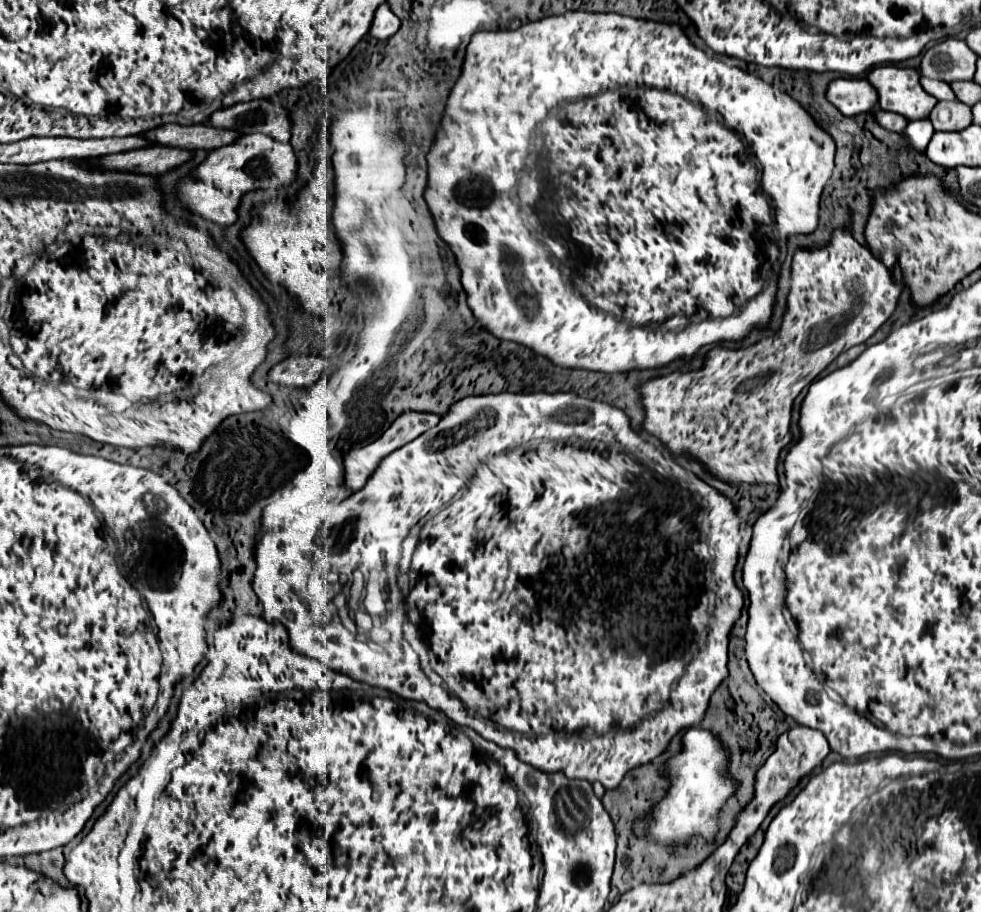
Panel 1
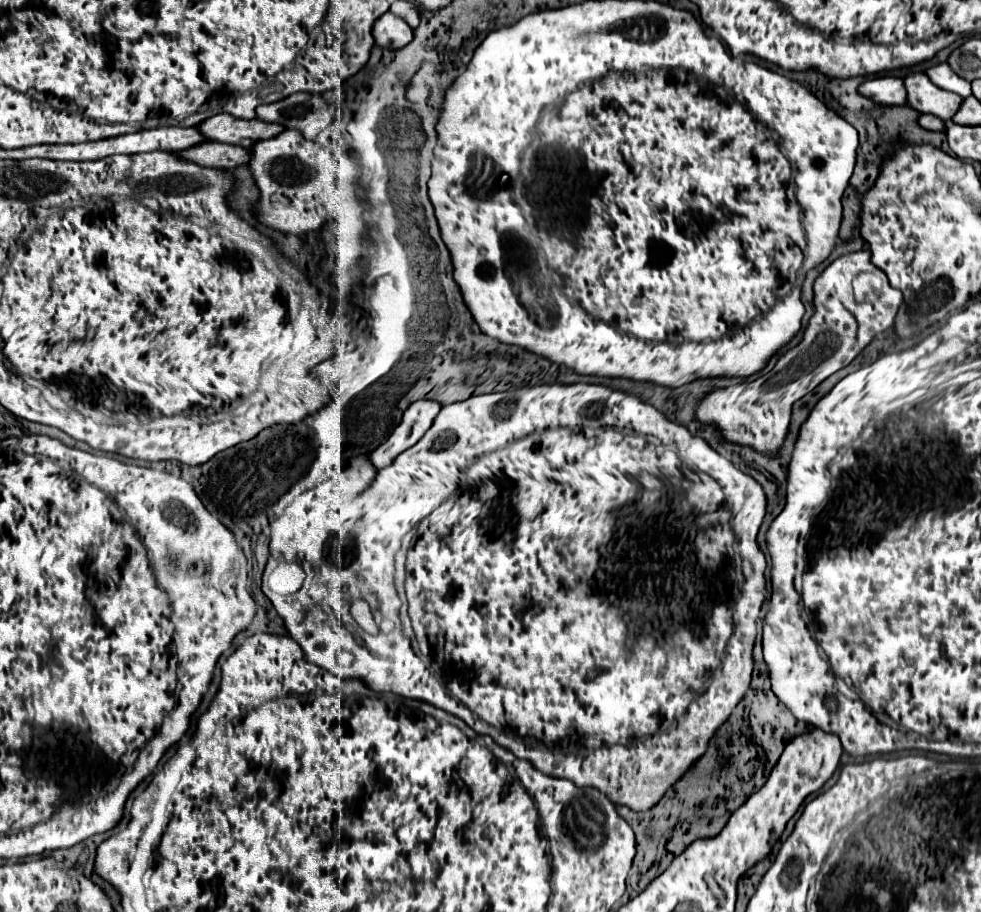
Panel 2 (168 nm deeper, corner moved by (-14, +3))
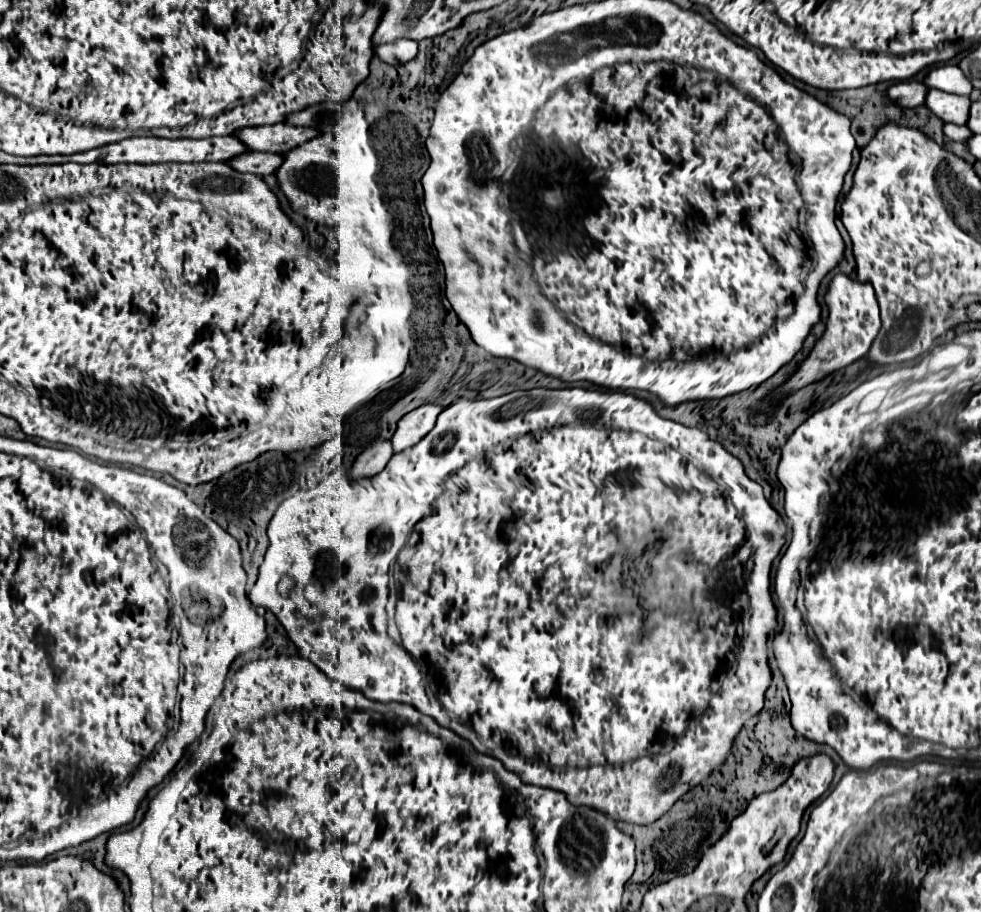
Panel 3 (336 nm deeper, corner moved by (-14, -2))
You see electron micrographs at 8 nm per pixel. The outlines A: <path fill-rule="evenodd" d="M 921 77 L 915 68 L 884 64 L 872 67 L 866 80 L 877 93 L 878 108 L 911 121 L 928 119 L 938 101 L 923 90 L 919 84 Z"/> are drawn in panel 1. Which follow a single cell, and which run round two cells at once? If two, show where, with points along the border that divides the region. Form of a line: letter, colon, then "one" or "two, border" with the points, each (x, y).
A: one

